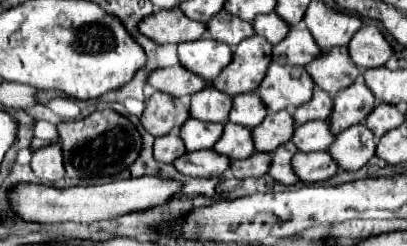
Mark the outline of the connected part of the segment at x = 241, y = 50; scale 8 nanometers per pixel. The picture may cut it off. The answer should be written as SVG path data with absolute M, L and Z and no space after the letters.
M251 36L243 40L235 52L233 60L221 70L217 80L213 80L213 86L221 90L227 96L237 96L243 92L253 92L257 88L257 82L265 76L271 44L265 42L261 36Z

